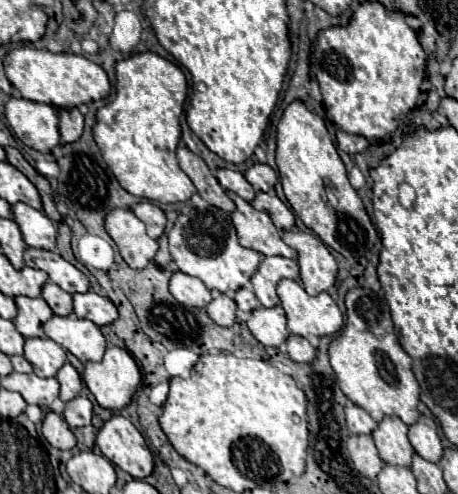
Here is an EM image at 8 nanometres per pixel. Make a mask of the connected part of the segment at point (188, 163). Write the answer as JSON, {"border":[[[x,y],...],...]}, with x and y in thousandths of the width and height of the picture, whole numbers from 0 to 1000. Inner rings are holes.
{"border":[[[393,291],[389,304],[384,304],[384,316],[389,316],[393,340],[419,364],[419,372],[432,385],[432,393],[454,413],[463,413],[463,417],[472,417],[480,425],[493,425],[493,429],[507,429],[511,425],[511,409],[493,397],[493,389],[476,372],[472,356],[459,348],[459,340],[450,336],[450,328],[432,312],[415,308],[406,296]]]}

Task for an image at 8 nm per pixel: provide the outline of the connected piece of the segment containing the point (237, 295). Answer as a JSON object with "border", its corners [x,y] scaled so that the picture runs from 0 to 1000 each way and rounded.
{"border":[[[520,583],[511,591],[511,611],[524,628],[533,632],[546,632],[546,623],[563,623],[563,603],[555,599],[555,591],[546,591],[546,583]]]}

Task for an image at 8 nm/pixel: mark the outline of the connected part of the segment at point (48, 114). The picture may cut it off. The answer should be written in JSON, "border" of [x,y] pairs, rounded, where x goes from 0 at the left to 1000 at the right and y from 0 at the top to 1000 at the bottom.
{"border":[[[22,194],[9,215],[9,231],[31,271],[57,296],[87,308],[109,308],[131,291],[127,235],[109,211]]]}

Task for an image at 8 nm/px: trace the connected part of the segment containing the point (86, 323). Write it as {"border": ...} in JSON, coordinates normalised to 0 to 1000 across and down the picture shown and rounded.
{"border":[[[166,636],[140,644],[114,640],[96,656],[96,676],[162,717],[175,733],[218,733],[231,709],[231,688],[218,664],[197,648],[170,644]]]}

